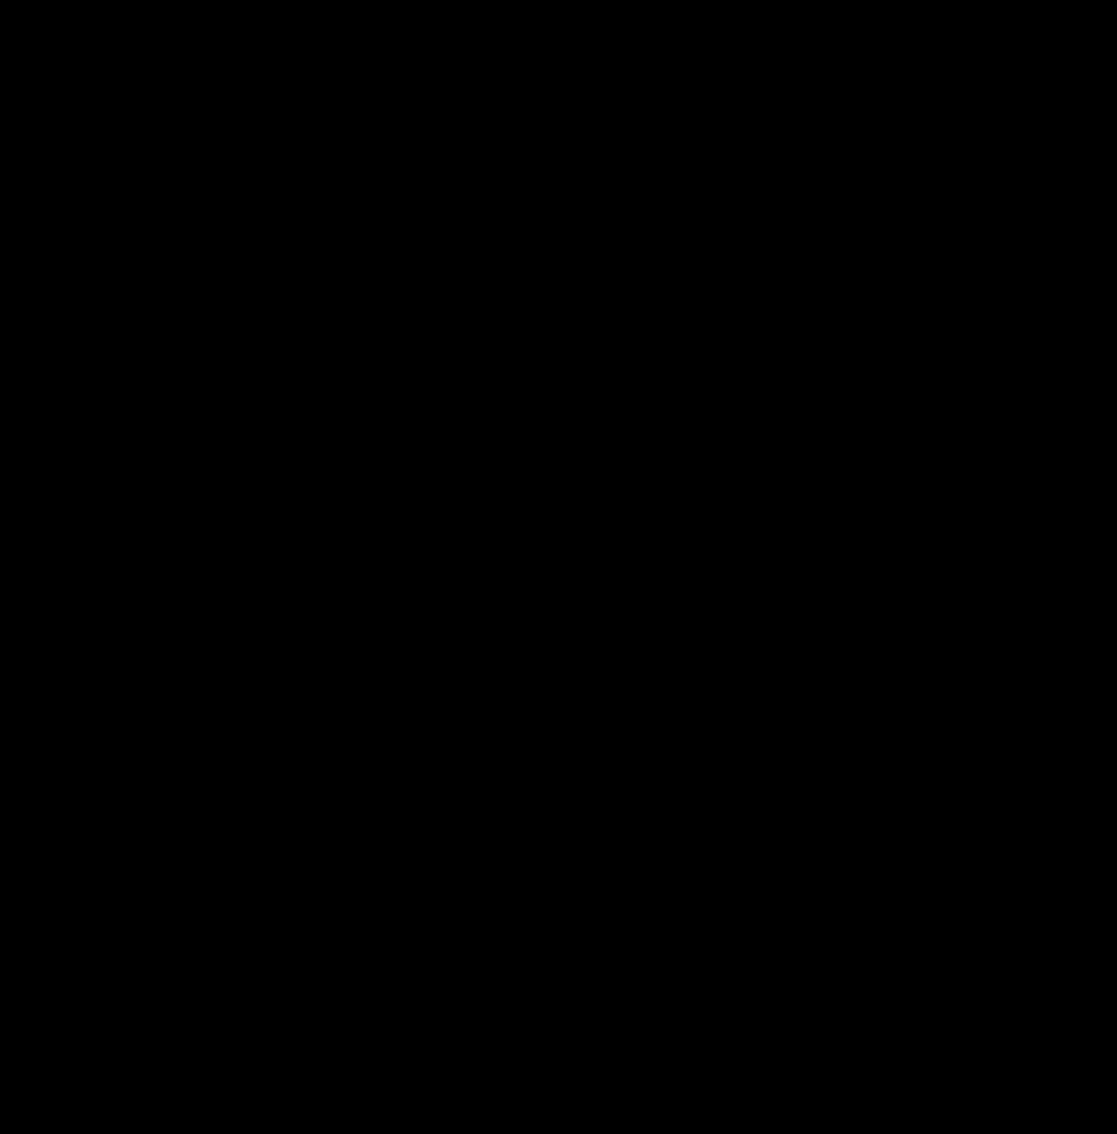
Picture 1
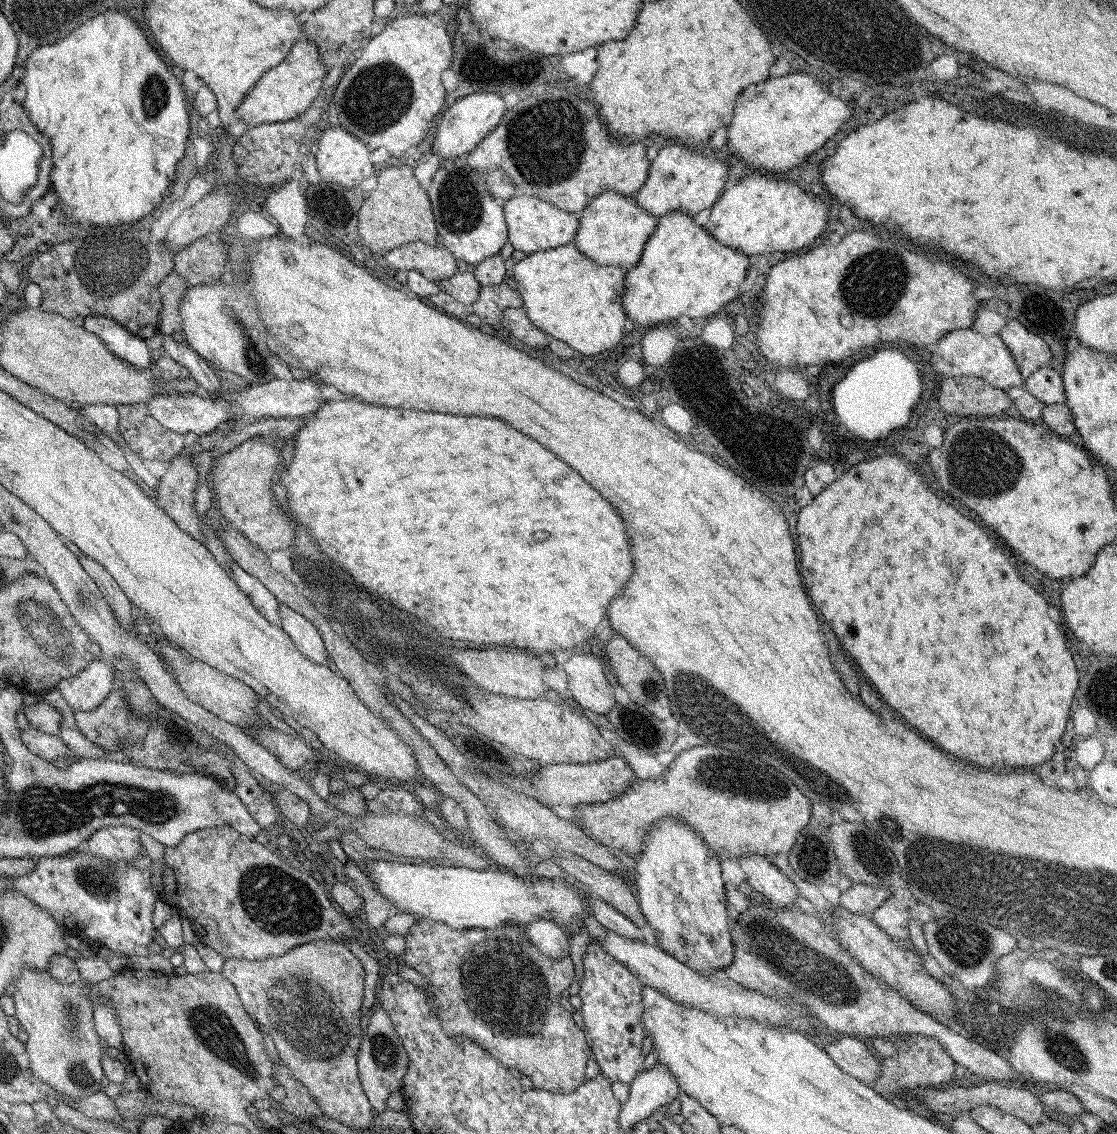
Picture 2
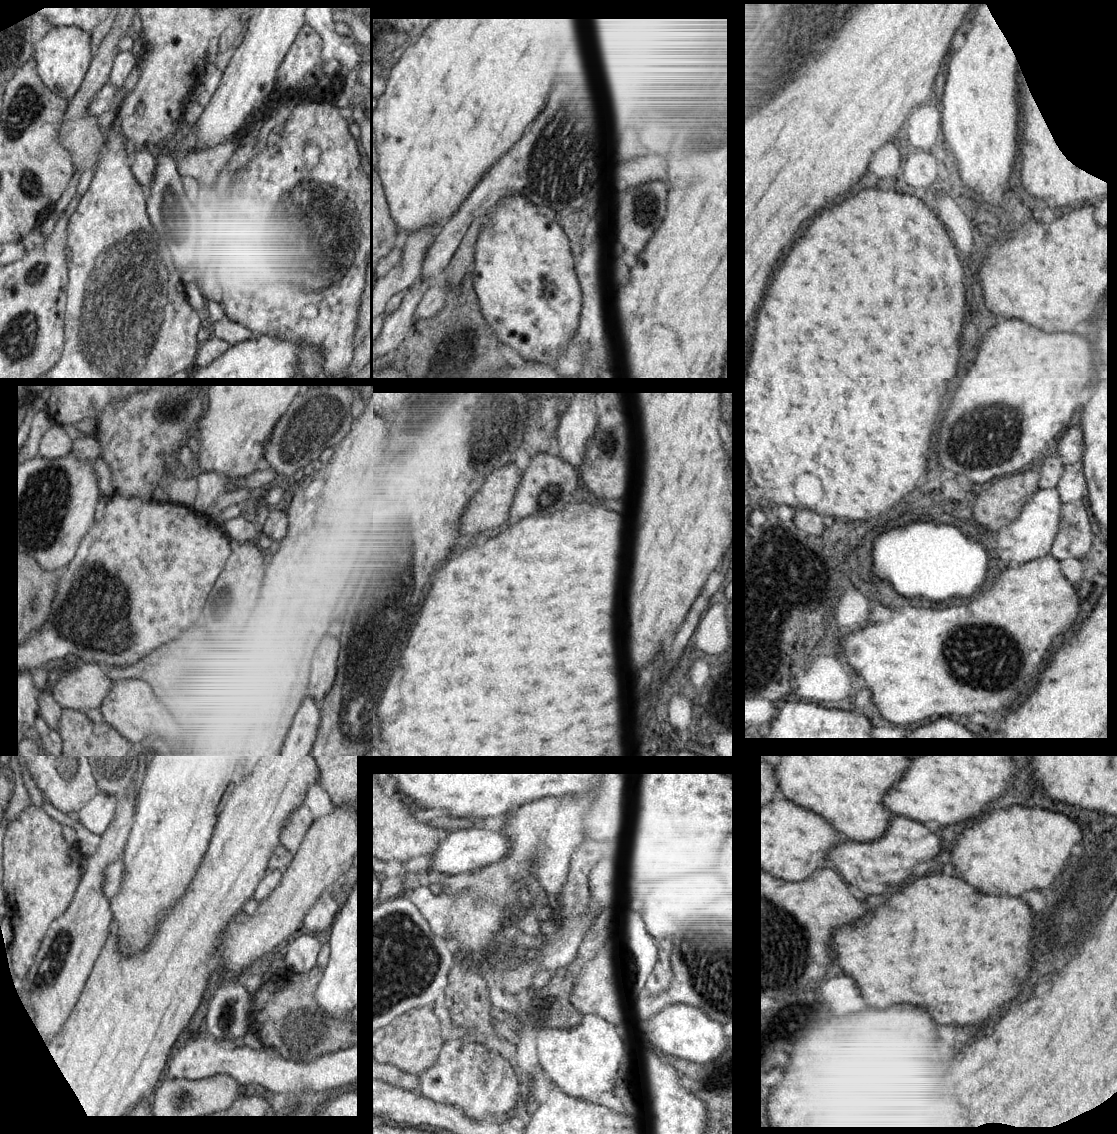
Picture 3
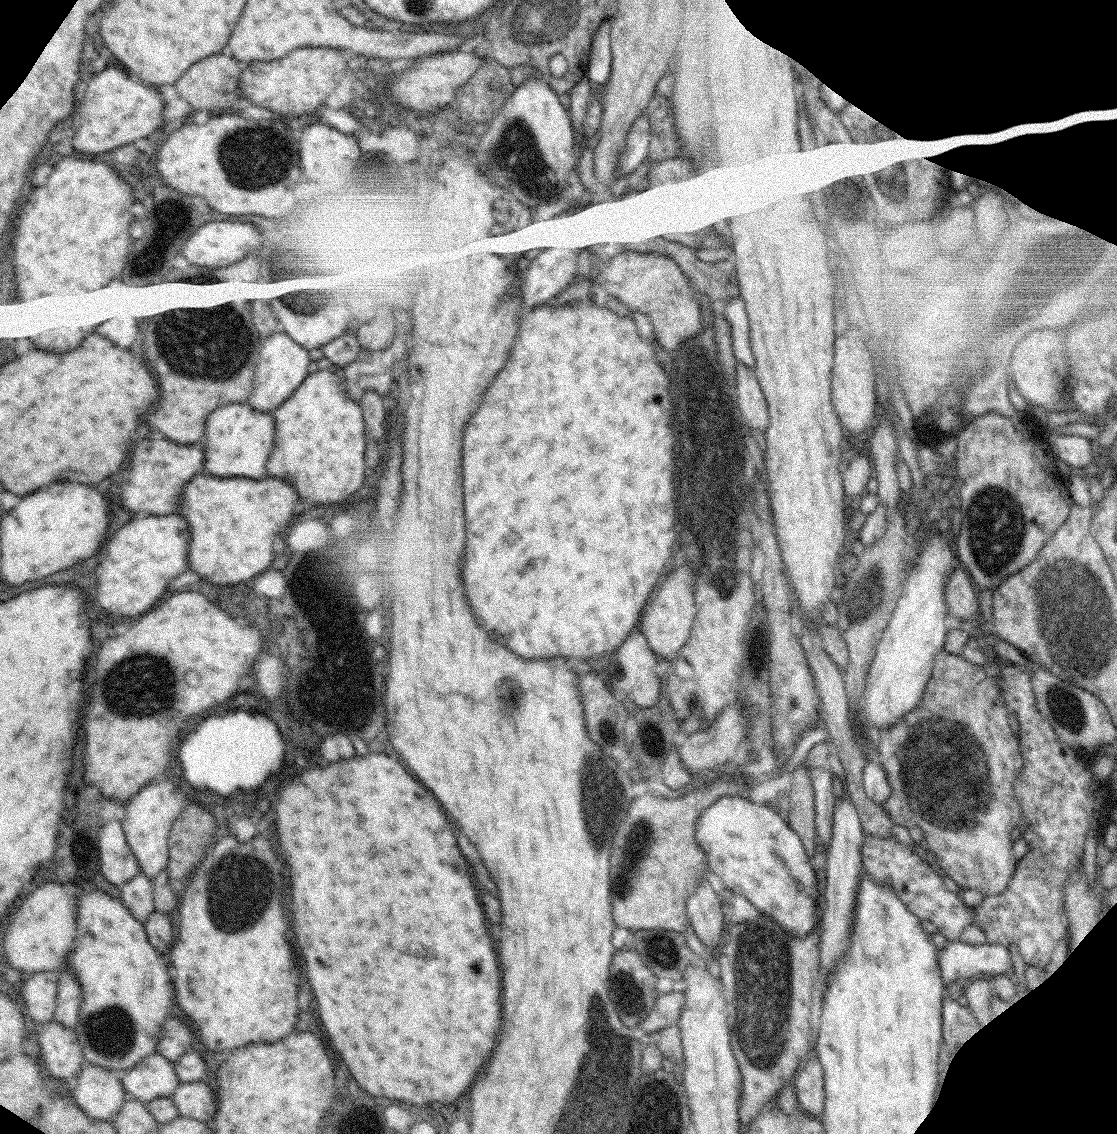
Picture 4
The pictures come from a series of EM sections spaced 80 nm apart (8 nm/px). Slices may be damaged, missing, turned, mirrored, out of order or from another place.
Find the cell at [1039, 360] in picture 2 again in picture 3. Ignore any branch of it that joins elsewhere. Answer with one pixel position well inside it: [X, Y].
[1073, 540]

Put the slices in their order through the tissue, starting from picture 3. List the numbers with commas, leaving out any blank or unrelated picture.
3, 4, 2

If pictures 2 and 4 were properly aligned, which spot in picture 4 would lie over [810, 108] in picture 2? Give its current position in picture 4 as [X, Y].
[38, 542]

